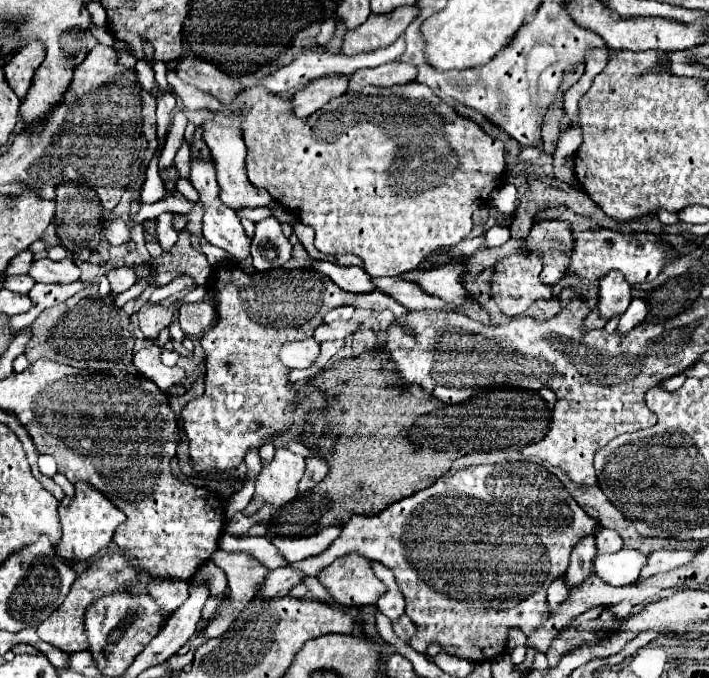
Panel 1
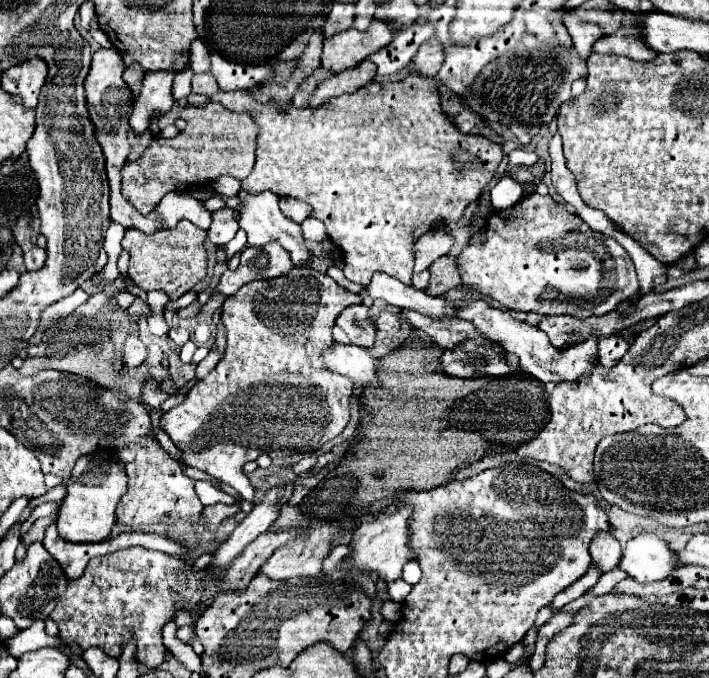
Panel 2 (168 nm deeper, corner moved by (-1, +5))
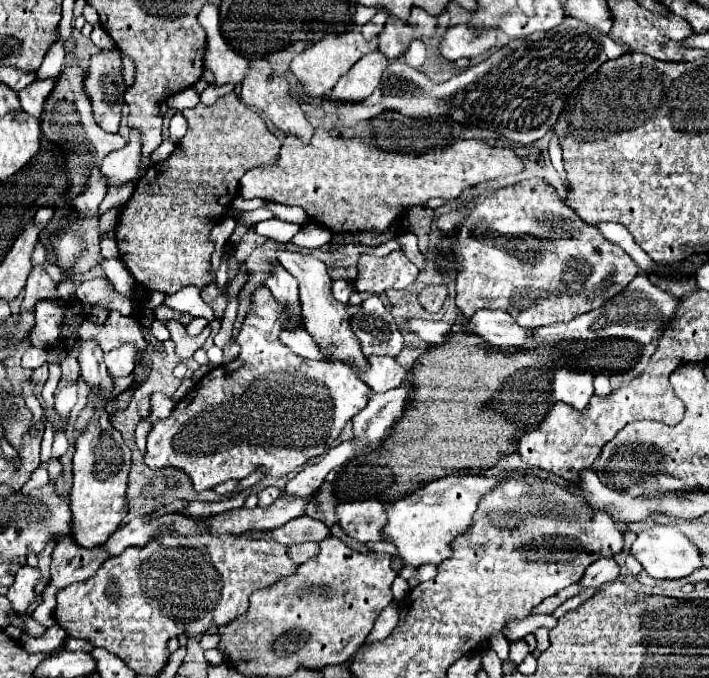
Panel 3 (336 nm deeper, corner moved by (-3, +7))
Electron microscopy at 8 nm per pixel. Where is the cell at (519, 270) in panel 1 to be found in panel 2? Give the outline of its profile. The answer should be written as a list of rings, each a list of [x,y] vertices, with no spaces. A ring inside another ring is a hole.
[[[530,194],[524,196],[514,208],[494,212],[488,218],[486,244],[464,246],[458,256],[460,274],[466,290],[476,290],[492,300],[498,300],[504,308],[520,312],[540,312],[544,316],[570,314],[574,318],[588,318],[592,314],[606,314],[614,310],[622,300],[634,296],[640,290],[636,270],[628,252],[612,238],[592,230],[580,216],[572,214],[556,202],[552,196]]]

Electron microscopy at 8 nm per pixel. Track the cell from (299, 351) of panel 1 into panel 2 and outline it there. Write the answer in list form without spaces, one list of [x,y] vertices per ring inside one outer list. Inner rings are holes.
[[[332,342],[328,348],[322,352],[322,362],[328,370],[338,372],[342,376],[354,378],[362,386],[374,386],[378,384],[374,370],[376,362],[374,358],[366,352],[366,348],[360,346],[346,346],[340,342]]]

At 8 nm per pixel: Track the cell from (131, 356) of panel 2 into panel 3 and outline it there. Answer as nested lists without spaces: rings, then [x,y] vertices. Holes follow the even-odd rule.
[[[124,344],[108,354],[104,354],[104,362],[108,368],[108,374],[112,378],[120,378],[120,376],[130,376],[132,370],[136,368],[136,352],[132,344]]]

